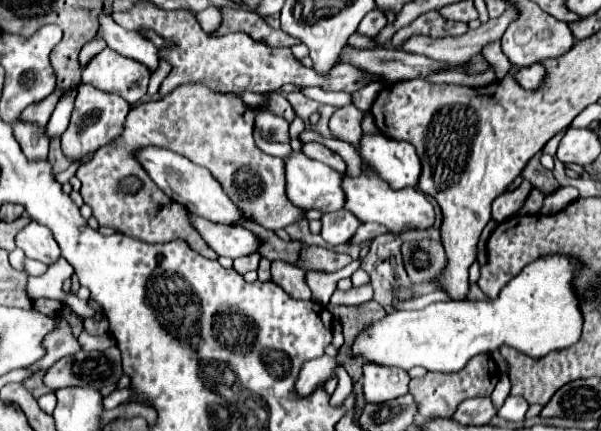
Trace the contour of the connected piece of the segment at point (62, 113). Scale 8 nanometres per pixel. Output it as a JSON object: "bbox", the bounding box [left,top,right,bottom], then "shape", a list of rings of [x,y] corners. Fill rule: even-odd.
{"bbox":[45,91,77,139],"shape":[[[71,91],[71,93],[67,93],[67,95],[63,95],[63,97],[59,99],[59,103],[57,103],[57,107],[55,107],[49,123],[45,125],[45,133],[47,133],[49,139],[59,137],[59,135],[67,129],[69,117],[71,117],[71,109],[73,109],[75,93],[77,93],[77,91]]]}

